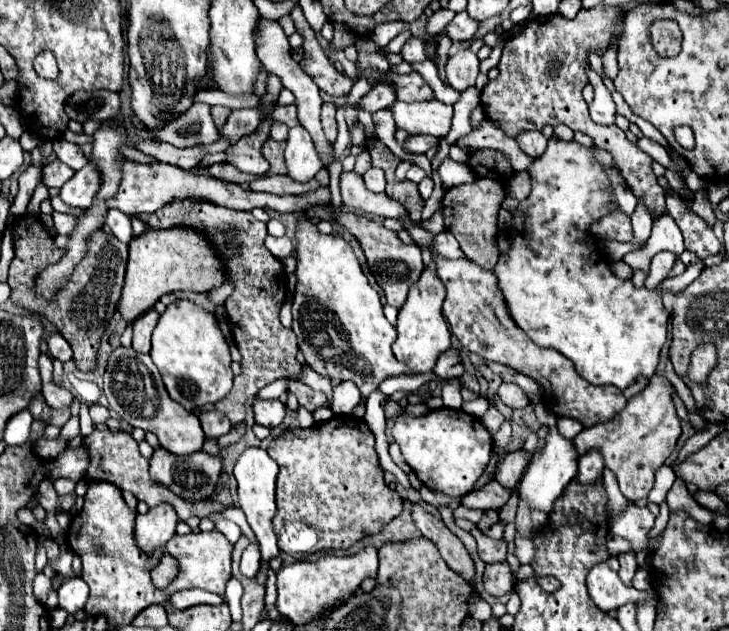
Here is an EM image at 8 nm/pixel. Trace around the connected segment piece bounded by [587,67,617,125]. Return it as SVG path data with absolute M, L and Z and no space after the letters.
M591 67L587 69L587 75L594 89L594 99L588 106L591 119L599 125L613 125L617 111L615 111L615 103L610 92L603 85L601 77Z

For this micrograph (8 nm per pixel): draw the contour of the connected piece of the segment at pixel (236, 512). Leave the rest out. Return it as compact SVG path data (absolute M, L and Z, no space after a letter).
M229 508L223 511L223 513L210 515L209 519L212 520L213 522L222 519L231 520L234 523L237 523L237 525L241 529L241 532L250 540L250 542L253 542L255 540L255 534L253 533L251 527L247 523L245 514L241 509Z

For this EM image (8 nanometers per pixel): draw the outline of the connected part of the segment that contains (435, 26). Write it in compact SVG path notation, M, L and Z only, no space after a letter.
M439 9L439 11L435 11L431 17L427 17L427 25L425 25L425 31L427 31L427 35L437 35L439 31L443 31L445 29L445 25L453 19L453 11L449 11L449 9Z

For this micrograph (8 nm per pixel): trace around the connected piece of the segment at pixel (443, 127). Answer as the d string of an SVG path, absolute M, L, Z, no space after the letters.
M437 99L423 103L403 103L395 101L391 107L395 123L399 129L405 129L409 135L425 133L433 137L447 137L451 131L453 105L445 105Z

